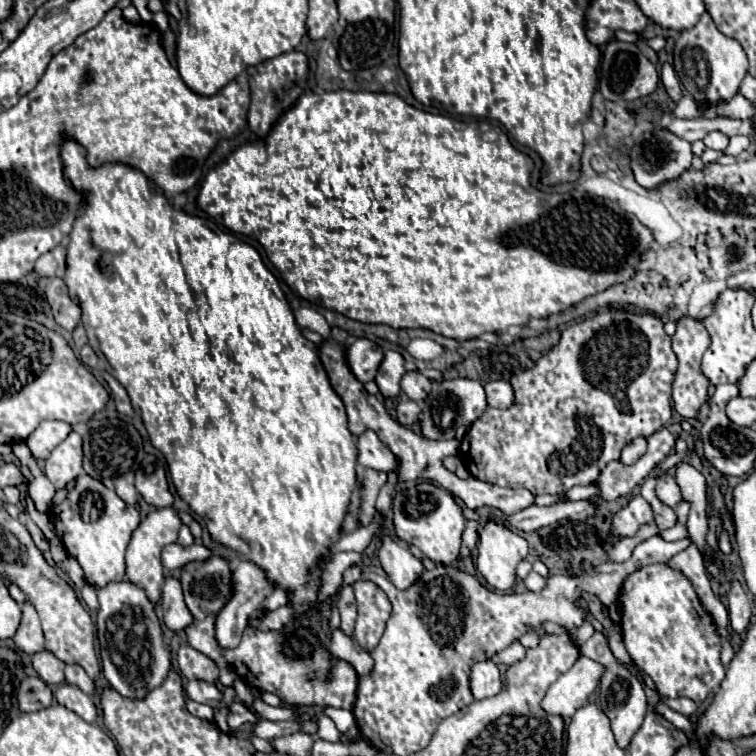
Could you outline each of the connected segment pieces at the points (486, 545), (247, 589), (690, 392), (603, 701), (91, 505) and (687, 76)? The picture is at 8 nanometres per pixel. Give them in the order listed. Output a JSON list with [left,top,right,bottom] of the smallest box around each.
[[476,522,528,592],[216,548,272,650],[672,316,710,418],[582,632,648,748],[58,476,140,588],[674,14,748,106]]

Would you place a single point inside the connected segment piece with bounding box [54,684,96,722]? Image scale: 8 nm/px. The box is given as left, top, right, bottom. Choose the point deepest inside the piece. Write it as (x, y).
(73, 698)

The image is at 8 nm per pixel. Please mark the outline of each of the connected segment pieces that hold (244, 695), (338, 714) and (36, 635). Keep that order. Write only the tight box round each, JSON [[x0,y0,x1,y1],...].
[[232,678,252,706],[324,708,356,732],[14,600,44,654]]

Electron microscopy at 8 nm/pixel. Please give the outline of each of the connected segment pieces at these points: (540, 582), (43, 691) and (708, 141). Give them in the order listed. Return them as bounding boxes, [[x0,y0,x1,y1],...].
[[524,572,548,592],[18,678,52,712],[702,132,730,150]]

